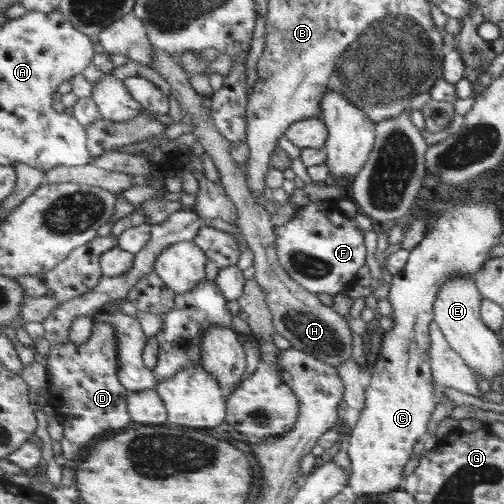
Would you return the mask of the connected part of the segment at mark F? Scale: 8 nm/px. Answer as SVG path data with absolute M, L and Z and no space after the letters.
M319 200L301 207L295 215L282 226L274 229L275 247L277 257L282 268L288 276L295 280L301 287L304 287L312 294L325 294L335 296L339 293L346 293L357 280L356 273L365 264L366 246L364 235L354 226L350 218L344 216L336 203L331 200Z

